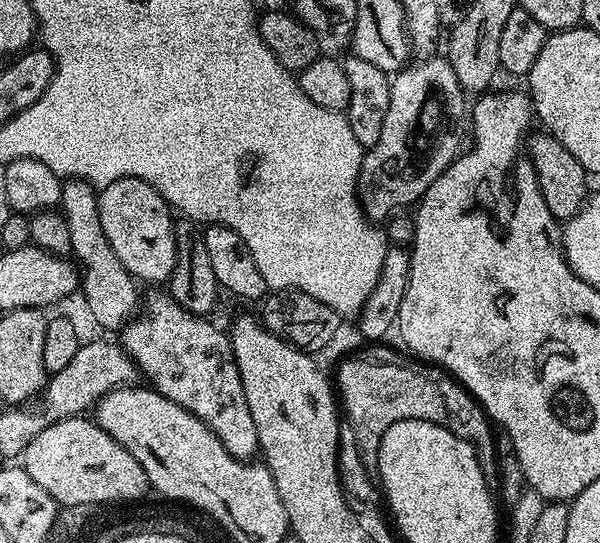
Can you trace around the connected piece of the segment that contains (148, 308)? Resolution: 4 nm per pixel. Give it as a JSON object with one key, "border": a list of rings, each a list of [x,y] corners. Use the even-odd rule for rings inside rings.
{"border":[[[167,292],[152,293],[145,301],[143,298],[142,308],[123,326],[118,341],[137,370],[148,376],[151,388],[195,415],[237,461],[251,462],[252,456],[260,453],[258,427],[254,427],[250,403],[246,403],[232,338],[208,320],[204,315],[187,313]]]}

